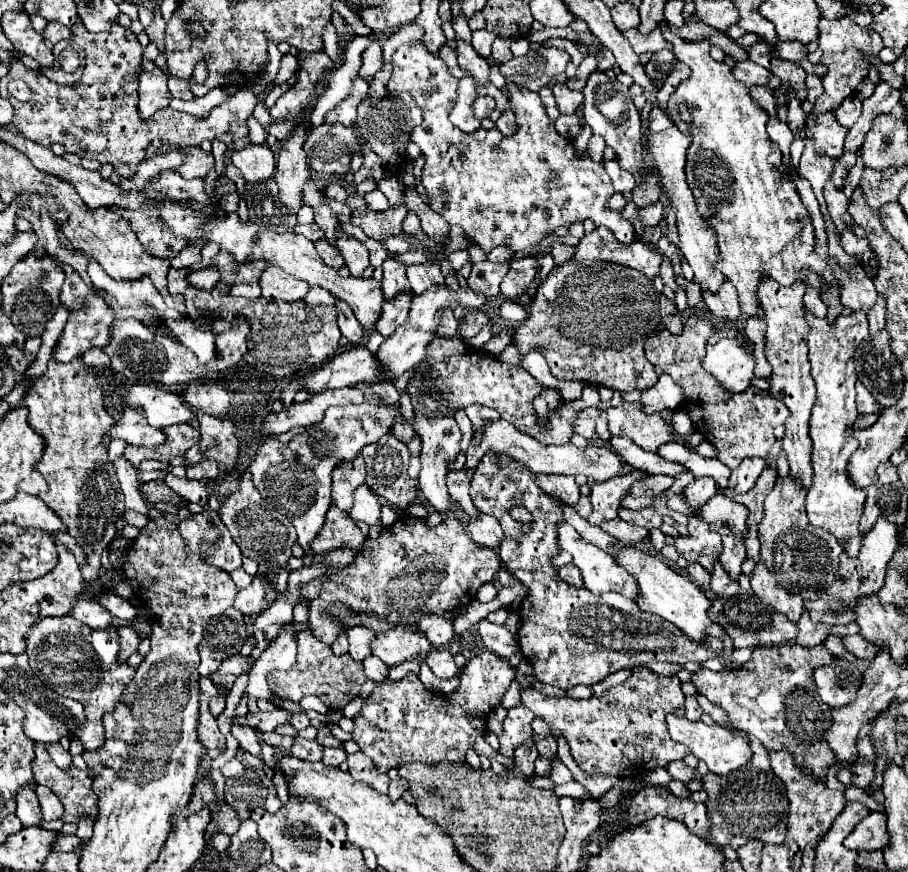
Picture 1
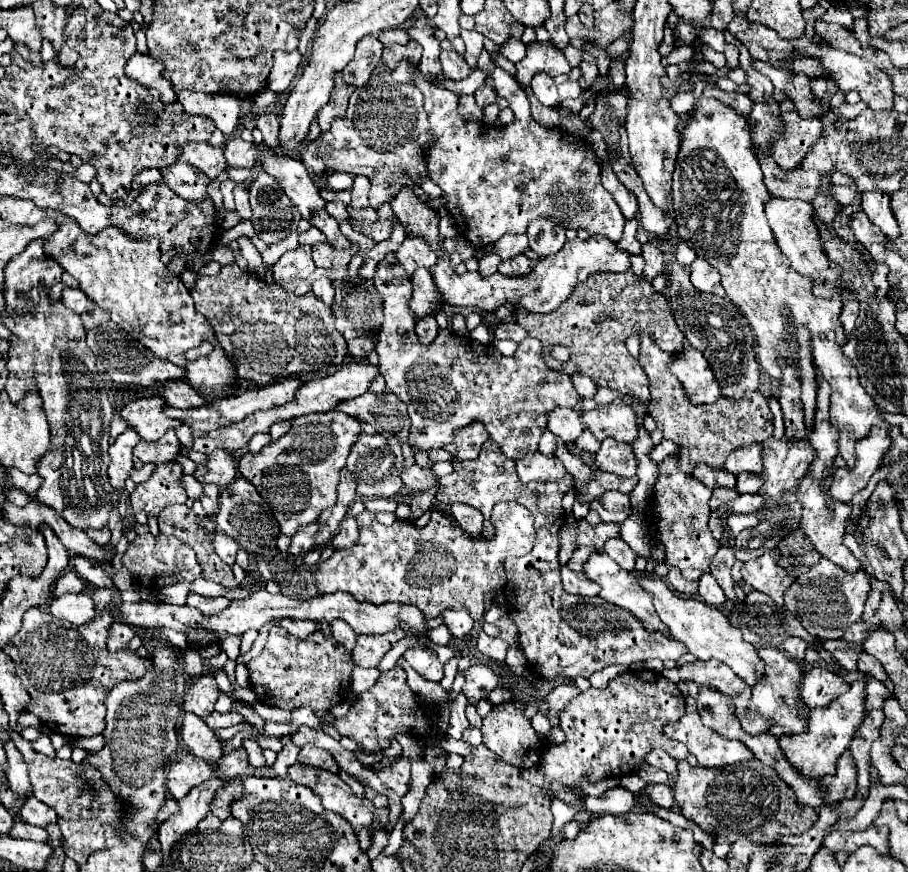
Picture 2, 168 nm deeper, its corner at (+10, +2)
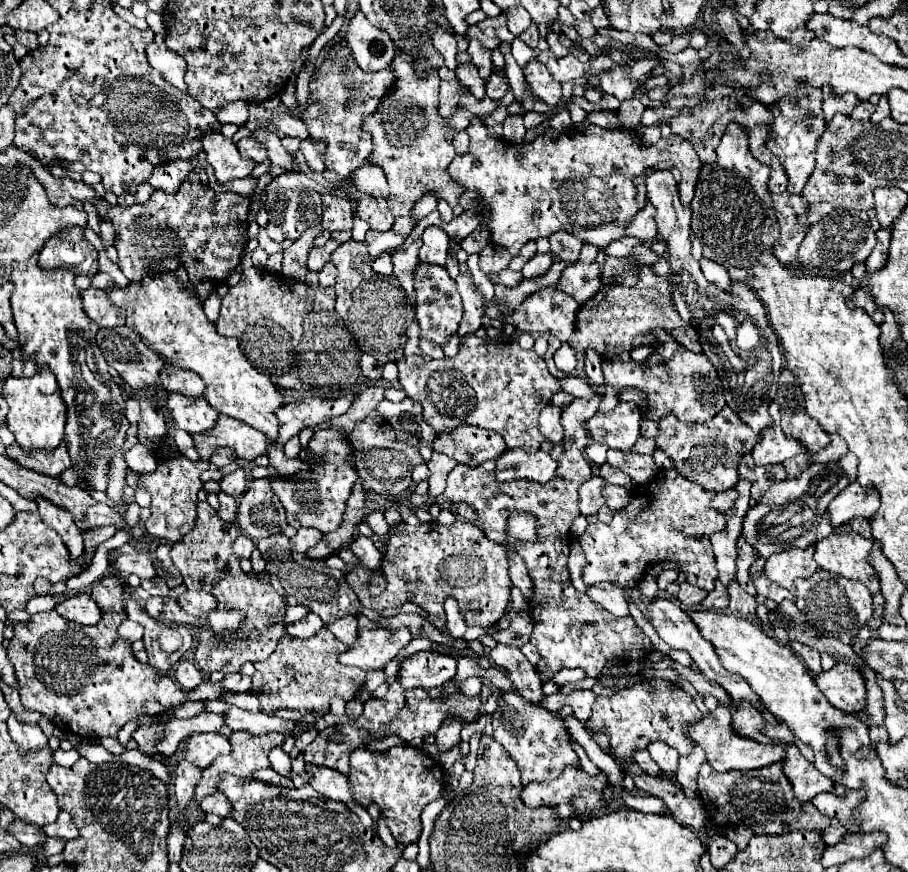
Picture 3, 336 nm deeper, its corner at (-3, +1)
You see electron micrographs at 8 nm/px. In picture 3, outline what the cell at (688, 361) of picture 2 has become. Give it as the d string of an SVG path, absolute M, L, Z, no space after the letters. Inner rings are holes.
M653 330L653 332L657 334L661 344L655 346L655 352L645 362L649 366L649 370L641 370L639 362L613 362L613 364L603 362L607 392L603 394L599 410L603 410L603 412L611 410L619 402L617 400L619 390L623 390L625 386L635 386L647 394L649 404L653 406L653 412L651 412L653 420L659 420L663 414L667 414L667 410L675 412L677 418L683 422L703 424L703 422L711 420L725 406L717 370L713 368L713 364L709 362L709 358L705 354L695 354L695 352L679 348L679 344L667 334L667 330ZM663 360L669 368L667 372L661 366Z

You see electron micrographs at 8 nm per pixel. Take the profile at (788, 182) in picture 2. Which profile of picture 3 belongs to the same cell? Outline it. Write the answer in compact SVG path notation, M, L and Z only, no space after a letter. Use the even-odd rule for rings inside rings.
M733 92L733 94L729 94L725 98L719 98L719 100L713 100L713 102L701 102L697 106L693 106L693 108L683 108L679 116L675 116L675 118L669 120L669 126L671 126L673 134L677 134L677 136L681 136L681 138L685 138L685 140L689 140L693 144L693 148L699 154L701 162L713 164L715 162L715 154L713 152L715 152L715 146L719 144L719 138L723 136L723 130L725 130L727 122L739 122L741 126L749 128L749 150L751 150L751 154L759 162L765 162L765 164L771 166L769 192L783 194L787 190L789 178L787 178L787 172L785 172L783 164L765 146L765 142L769 138L769 128L771 128L771 122L773 122L773 112L765 104L761 104L761 102L745 96L741 92Z

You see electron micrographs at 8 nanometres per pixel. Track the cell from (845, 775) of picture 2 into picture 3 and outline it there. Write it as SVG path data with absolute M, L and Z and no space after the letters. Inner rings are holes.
M863 788L861 790L847 790L843 796L823 792L813 800L813 804L817 806L817 810L821 814L825 814L829 818L837 818L839 822L843 822L843 826L847 826L849 832L859 832L855 808L859 806L859 802L863 802L863 798L865 798Z

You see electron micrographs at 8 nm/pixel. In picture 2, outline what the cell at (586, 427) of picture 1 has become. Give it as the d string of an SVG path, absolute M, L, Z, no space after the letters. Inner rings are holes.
M558 407L558 409L552 409L546 417L548 417L548 425L546 425L548 431L552 431L564 443L574 443L578 435L584 431L582 417L574 409Z

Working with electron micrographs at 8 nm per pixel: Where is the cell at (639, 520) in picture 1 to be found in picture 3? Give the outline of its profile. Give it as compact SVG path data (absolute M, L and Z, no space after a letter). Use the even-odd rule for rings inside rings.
M607 484L607 490L605 490L605 504L611 508L611 512L623 510L629 502L631 502L631 492L629 492L627 488Z

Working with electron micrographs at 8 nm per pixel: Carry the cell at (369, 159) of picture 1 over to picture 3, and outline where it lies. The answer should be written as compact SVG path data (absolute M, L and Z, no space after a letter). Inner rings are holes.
M361 196L357 200L357 216L367 220L373 230L389 230L393 226L393 214L389 212L385 198Z

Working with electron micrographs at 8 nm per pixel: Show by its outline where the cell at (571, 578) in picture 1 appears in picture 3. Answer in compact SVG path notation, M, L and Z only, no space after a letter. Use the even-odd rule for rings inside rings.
M595 584L595 586L589 586L585 590L585 594L601 604L605 610L613 612L615 616L629 616L629 610L627 610L627 602L625 602L625 596L623 596L623 588L615 586L615 584Z

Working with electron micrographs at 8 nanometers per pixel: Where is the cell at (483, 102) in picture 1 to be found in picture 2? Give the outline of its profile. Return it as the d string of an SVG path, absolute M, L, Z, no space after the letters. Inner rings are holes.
M486 81L482 87L478 87L478 93L474 93L474 97L476 97L478 107L486 107L490 103L496 103L496 99L498 99L498 95L494 93L494 87L492 87L490 81Z

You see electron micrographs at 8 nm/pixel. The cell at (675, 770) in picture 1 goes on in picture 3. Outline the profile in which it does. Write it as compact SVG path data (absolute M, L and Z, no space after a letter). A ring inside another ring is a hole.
M653 742L647 750L649 750L651 758L659 764L659 768L663 772L667 772L667 774L675 774L677 772L677 762L679 762L677 750L667 746L665 742Z

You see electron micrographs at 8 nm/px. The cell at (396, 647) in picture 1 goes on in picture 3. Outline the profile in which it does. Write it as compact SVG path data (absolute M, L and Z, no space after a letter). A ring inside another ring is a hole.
M409 628L361 630L355 646L343 652L339 662L361 670L383 670L411 642L411 638L413 634Z

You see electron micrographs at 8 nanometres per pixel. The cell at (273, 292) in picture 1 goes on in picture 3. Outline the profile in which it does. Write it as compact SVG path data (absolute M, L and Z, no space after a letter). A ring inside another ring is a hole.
M329 240L325 246L313 248L313 250L309 252L309 258L307 258L307 268L309 268L311 272L321 272L323 266L325 266L325 262L329 262L331 252L333 252L337 246L339 246L339 242L331 242L331 240Z

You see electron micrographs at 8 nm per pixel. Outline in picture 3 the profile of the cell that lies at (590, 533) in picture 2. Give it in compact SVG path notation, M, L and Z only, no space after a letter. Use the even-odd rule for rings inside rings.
M673 470L669 476L663 476L661 472L653 482L635 486L631 496L631 504L621 512L615 512L609 524L593 522L579 536L579 544L587 556L583 572L585 584L613 582L621 588L637 586L647 564L671 560L687 574L687 582L711 592L717 568L709 536L725 530L725 516L711 508L715 492L705 490L701 484L691 482Z

